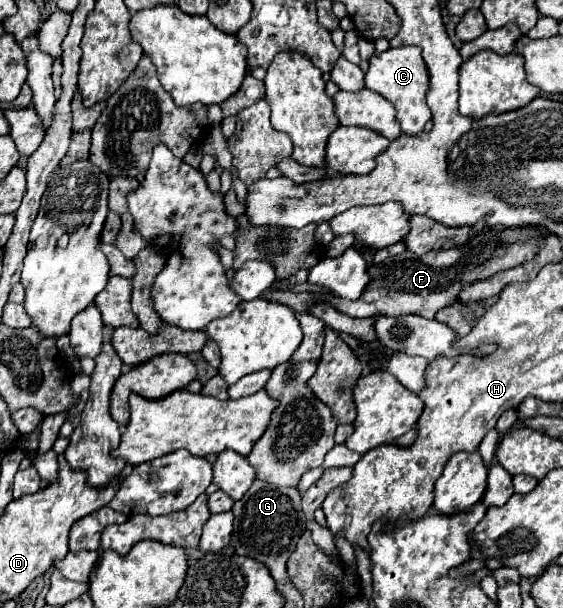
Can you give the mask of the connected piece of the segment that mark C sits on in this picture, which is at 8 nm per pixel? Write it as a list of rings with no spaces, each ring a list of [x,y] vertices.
[[[398,46],[388,48],[386,52],[374,54],[370,58],[370,68],[366,72],[366,88],[378,92],[396,108],[396,120],[402,132],[414,136],[424,130],[424,124],[432,118],[432,112],[426,104],[426,90],[428,90],[428,70],[422,60],[422,50],[418,46]]]

